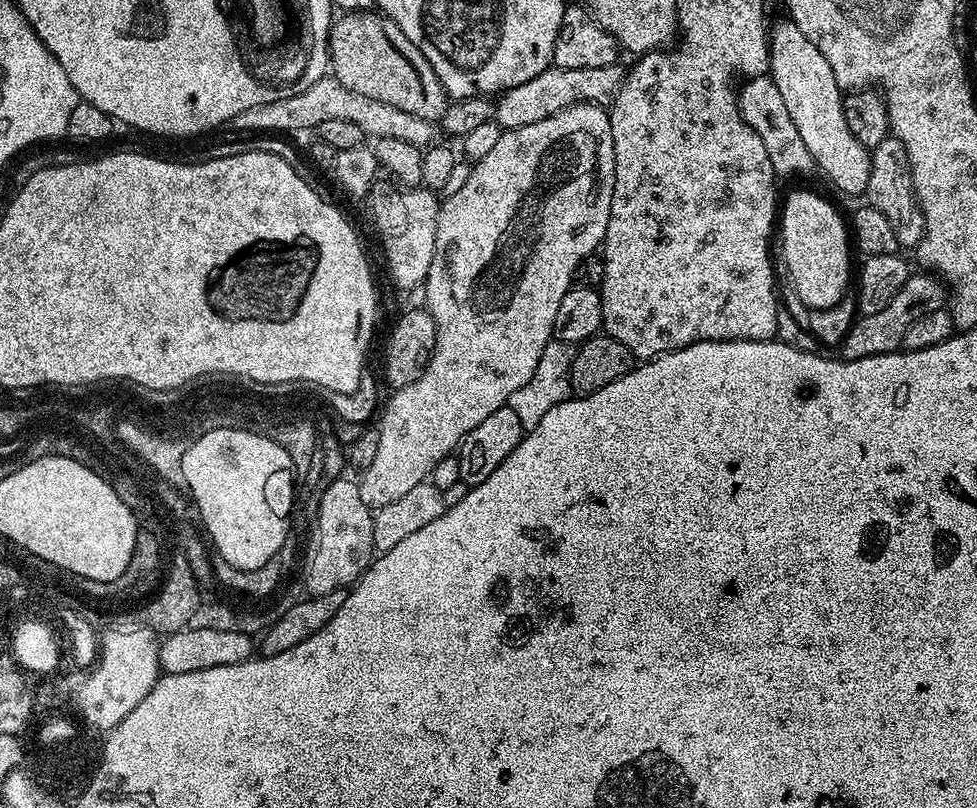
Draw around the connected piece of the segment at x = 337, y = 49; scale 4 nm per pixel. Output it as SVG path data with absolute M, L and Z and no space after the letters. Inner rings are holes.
M379 11L337 15L328 33L326 47L332 55L331 75L342 82L342 86L433 122L439 122L448 109L448 91L442 82L438 82L438 74L434 74L430 62L426 62L422 50L418 50L418 46L414 46L414 42L410 42L410 38L406 38L406 34Z

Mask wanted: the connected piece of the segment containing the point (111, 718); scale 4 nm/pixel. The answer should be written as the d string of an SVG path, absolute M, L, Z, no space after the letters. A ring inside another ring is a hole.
M144 629L120 630L117 633L109 633L105 637L104 664L100 670L92 676L91 680L83 687L78 695L80 712L83 723L93 724L108 728L120 725L122 718L150 694L150 690L162 675L162 669L156 662L156 647L151 633Z

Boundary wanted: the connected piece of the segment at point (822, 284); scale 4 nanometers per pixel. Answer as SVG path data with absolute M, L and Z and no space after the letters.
M792 192L782 200L782 215L778 220L778 240L784 247L787 279L792 281L798 298L811 308L832 308L850 292L848 279L853 279L854 264L848 253L850 228L840 212L816 192Z

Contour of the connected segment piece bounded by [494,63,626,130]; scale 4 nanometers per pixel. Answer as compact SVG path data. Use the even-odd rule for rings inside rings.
M614 63L610 66L578 70L566 70L555 66L542 70L538 78L530 78L530 82L522 82L522 86L507 88L505 92L499 93L494 104L495 123L499 124L501 129L507 130L542 122L542 118L550 118L550 114L558 114L575 104L611 105L612 99L624 84L626 72L620 67L619 63Z

